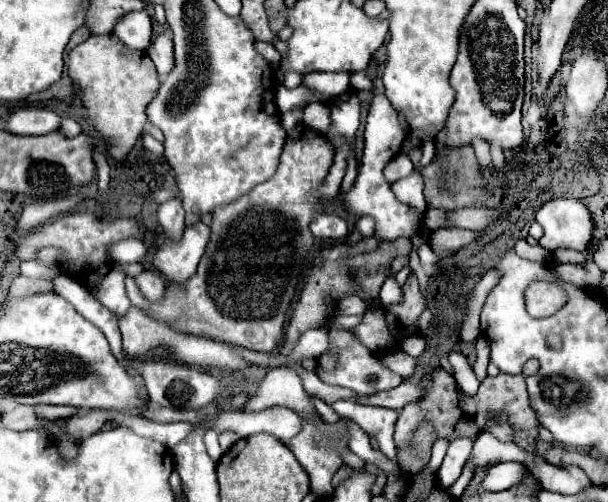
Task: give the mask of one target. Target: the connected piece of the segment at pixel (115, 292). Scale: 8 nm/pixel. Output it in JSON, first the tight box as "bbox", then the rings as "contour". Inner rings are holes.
{"bbox":[93,268,131,316],"contour":[[[113,268],[103,280],[101,284],[97,286],[97,290],[93,288],[93,296],[103,304],[107,306],[115,316],[123,316],[129,308],[131,308],[131,302],[125,294],[125,278],[127,274],[121,270],[121,268]]]}

